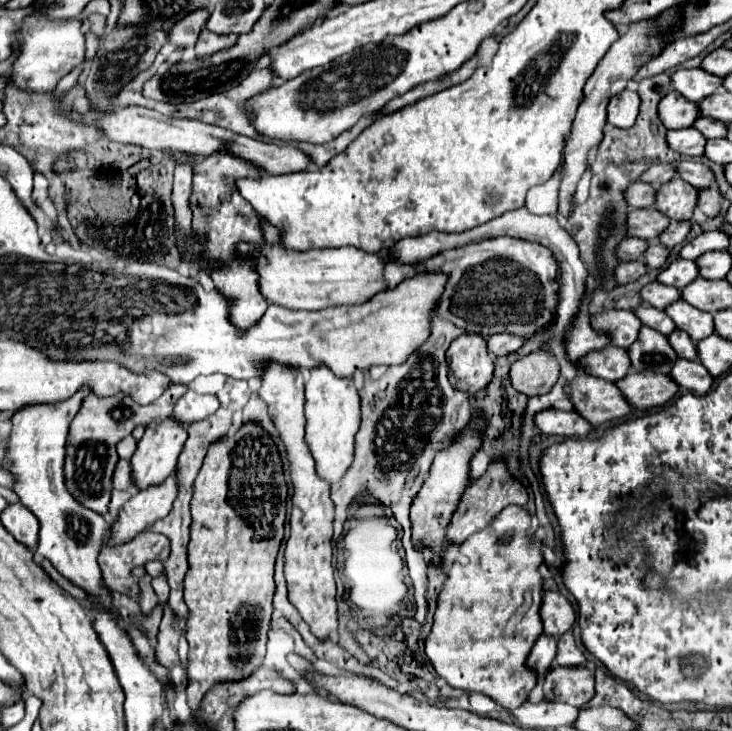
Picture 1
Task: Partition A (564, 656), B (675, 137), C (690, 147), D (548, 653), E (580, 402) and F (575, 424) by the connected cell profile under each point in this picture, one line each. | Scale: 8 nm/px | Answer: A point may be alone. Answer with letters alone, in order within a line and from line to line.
A
B C
D
E
F

